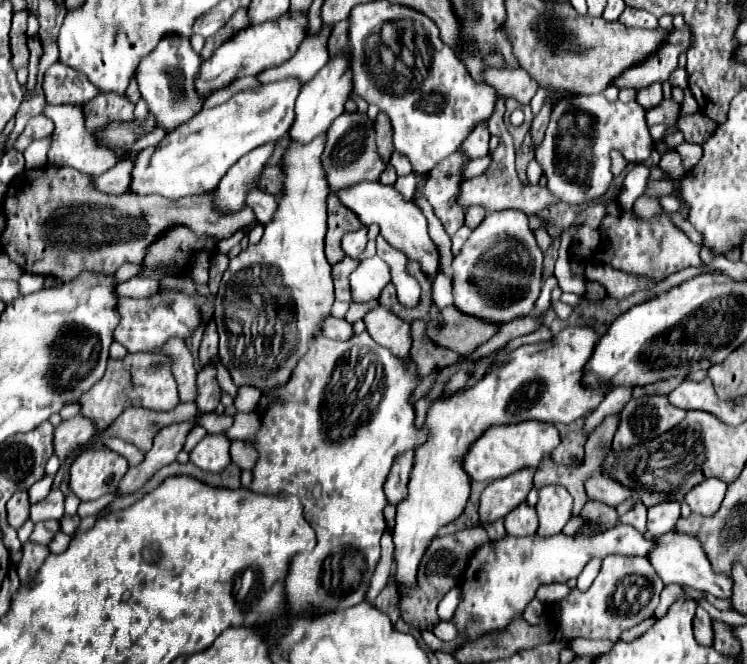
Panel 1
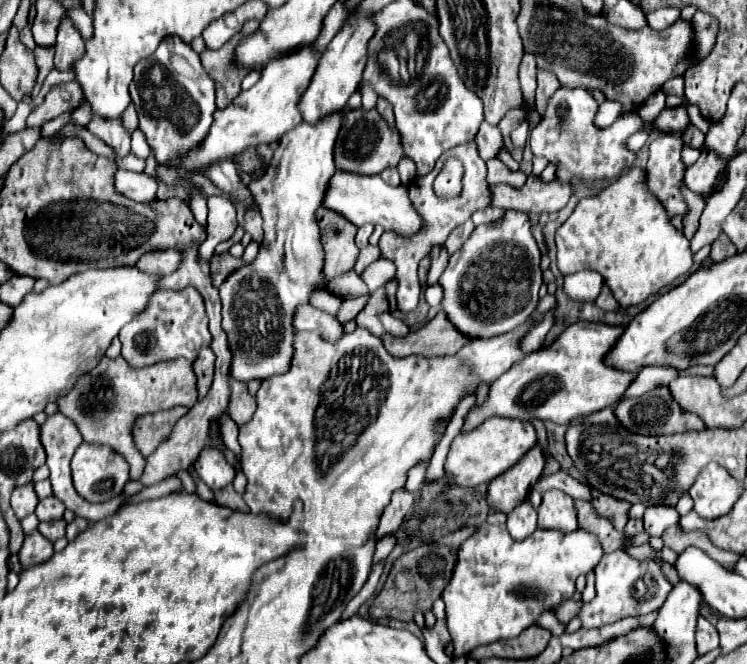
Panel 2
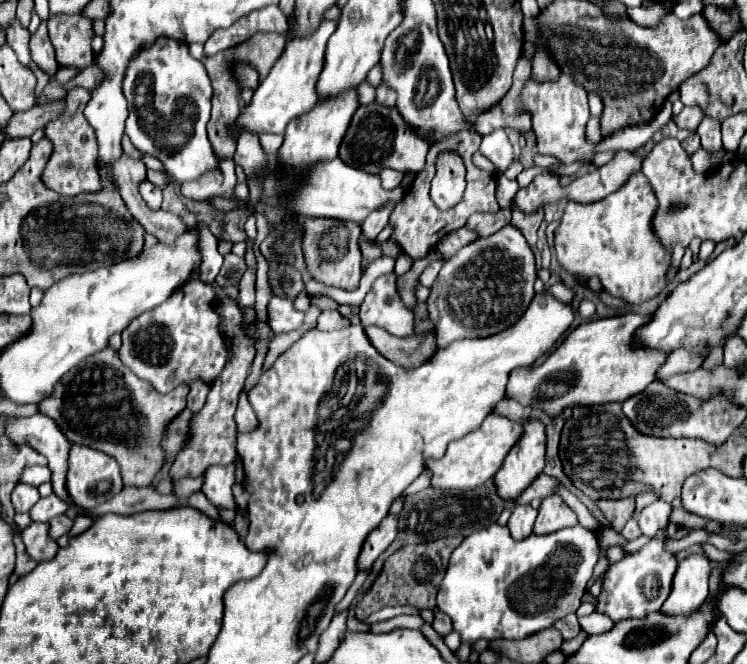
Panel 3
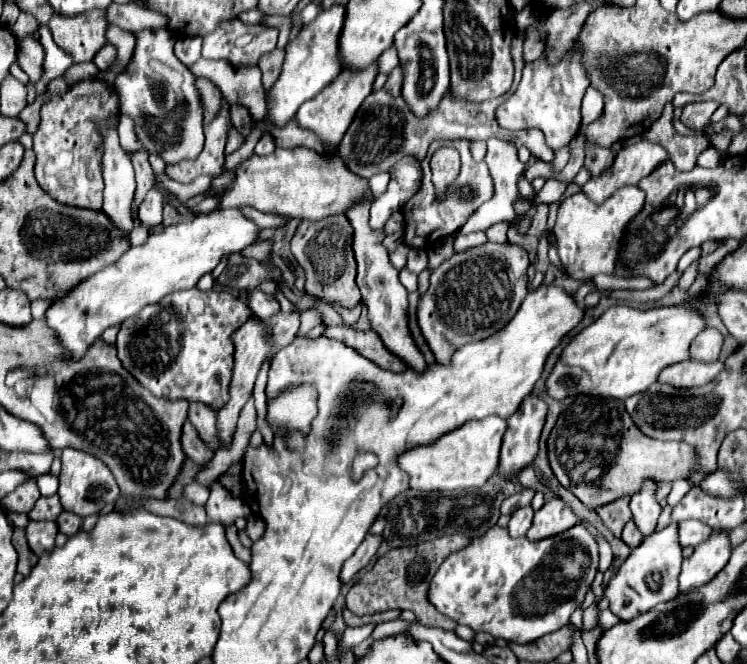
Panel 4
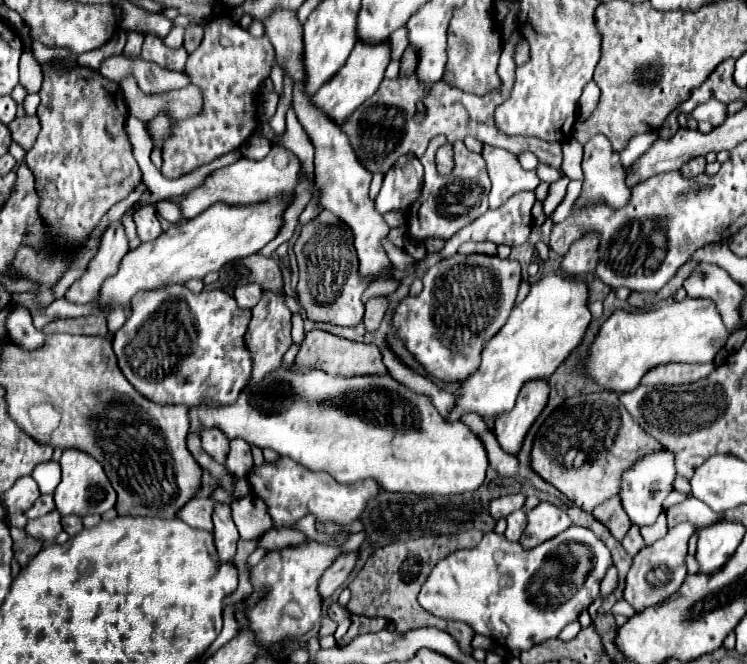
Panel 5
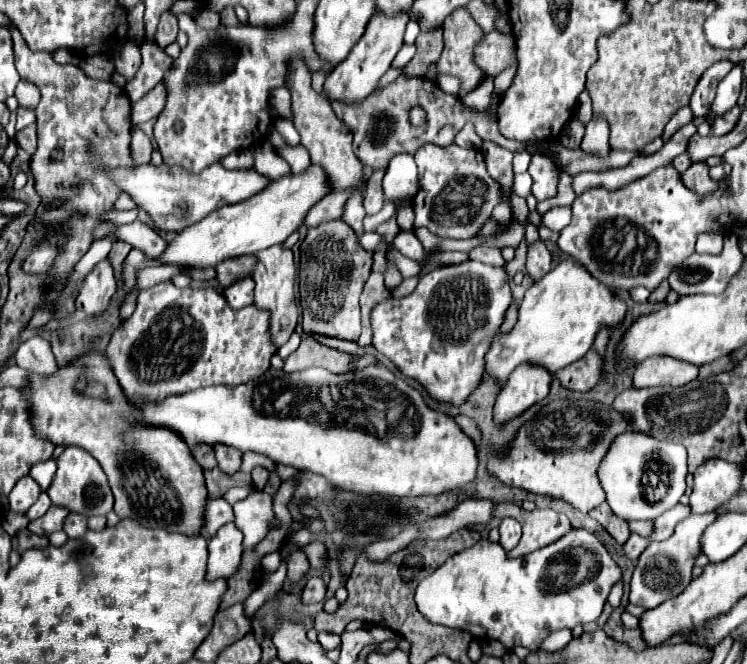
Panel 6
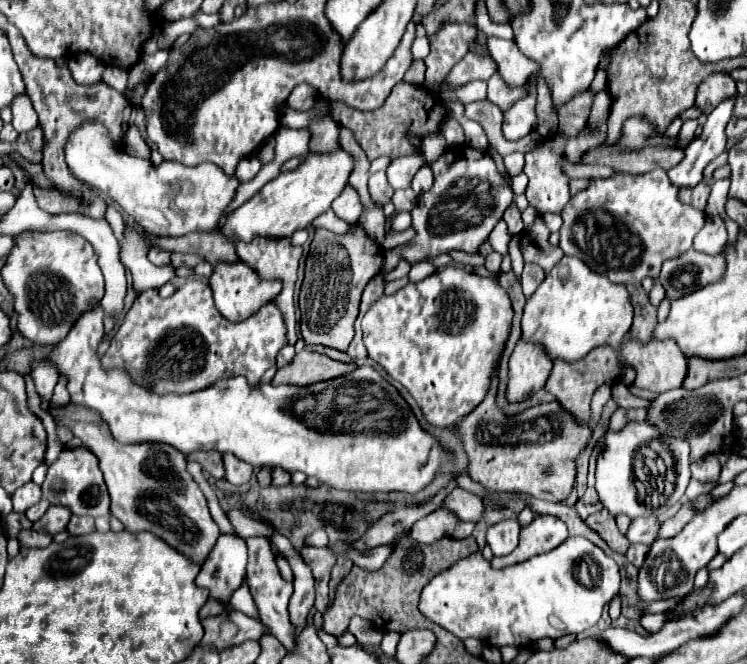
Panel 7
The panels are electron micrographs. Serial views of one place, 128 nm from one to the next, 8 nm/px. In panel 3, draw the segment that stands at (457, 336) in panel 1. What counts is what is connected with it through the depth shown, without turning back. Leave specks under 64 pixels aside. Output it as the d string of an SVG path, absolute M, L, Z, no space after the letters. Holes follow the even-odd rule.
M368 326L364 330L366 330L372 346L384 358L392 360L396 366L404 366L404 368L420 366L424 360L428 360L428 356L432 356L432 352L438 350L434 330L422 332L422 334L412 334L406 338L392 336L390 332L376 328L376 326Z

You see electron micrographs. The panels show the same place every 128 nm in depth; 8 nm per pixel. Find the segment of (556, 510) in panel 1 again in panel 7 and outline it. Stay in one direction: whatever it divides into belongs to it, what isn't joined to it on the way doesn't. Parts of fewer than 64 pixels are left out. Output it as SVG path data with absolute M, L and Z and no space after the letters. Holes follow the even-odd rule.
M456 486L442 502L444 508L452 510L460 520L464 522L478 522L484 512L486 512L486 506L484 502L480 500L480 496L472 494L472 492L466 492L462 490L460 486ZM536 514L528 526L522 526L520 544L516 546L516 550L506 556L492 558L492 566L506 568L506 566L524 562L530 556L550 552L552 548L562 544L566 538L568 538L568 528L560 518L550 514Z

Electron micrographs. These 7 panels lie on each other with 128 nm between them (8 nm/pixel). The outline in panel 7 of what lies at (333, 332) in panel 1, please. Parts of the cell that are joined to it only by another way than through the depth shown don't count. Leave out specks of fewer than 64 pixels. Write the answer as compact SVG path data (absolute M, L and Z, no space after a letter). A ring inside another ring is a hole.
M238 262L238 264L218 264L214 268L214 274L210 276L210 286L212 286L212 292L214 292L216 308L230 322L238 322L238 320L244 320L244 318L252 316L262 304L268 304L276 296L276 292L278 292L278 284L276 282L260 280L258 274L244 262Z

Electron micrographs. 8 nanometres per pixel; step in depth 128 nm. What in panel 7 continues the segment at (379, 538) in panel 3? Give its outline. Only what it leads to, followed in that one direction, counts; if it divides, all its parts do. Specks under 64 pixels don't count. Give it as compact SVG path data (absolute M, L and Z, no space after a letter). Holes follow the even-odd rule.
M267 524L268 528L272 530L270 542L272 546L286 556L286 560L292 566L294 572L294 594L290 598L290 620L292 624L302 630L306 626L306 618L310 614L310 610L314 608L314 600L316 600L316 580L312 576L312 570L306 566L306 562L300 558L300 554L294 550L294 546L276 532L276 528Z

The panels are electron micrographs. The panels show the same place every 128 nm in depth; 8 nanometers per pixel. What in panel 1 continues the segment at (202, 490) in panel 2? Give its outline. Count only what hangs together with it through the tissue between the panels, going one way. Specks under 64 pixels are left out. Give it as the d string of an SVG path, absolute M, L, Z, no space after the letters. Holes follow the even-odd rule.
M221 391L220 402L225 406L225 414L234 418L233 426L224 434L230 440L244 441L252 437L260 428L260 417L256 413L238 413L233 405L233 399L224 391ZM196 425L187 435L183 450L187 453L194 448L198 442L207 434L207 431L200 425Z

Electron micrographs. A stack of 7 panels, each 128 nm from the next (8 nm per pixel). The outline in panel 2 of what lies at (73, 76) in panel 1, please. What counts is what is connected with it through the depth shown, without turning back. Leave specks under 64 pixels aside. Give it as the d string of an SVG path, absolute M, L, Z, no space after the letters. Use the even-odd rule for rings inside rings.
M76 80L66 84L56 84L46 94L44 102L28 116L28 126L42 126L44 122L60 116L66 110L76 108L84 100L84 92Z

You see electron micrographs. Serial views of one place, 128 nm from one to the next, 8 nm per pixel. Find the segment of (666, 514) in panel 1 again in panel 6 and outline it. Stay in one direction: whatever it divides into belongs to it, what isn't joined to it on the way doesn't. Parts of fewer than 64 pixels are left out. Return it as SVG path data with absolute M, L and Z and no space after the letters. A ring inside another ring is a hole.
M638 430L620 434L612 442L612 448L608 450L606 458L600 464L600 482L602 488L606 490L606 500L614 514L618 514L624 520L654 520L658 514L678 504L686 490L684 476L686 476L686 448L670 440L666 442L650 438L646 434L640 434ZM654 452L660 452L658 462L664 464L668 472L668 484L664 488L652 488L650 482L644 484L644 480L648 480L648 464L654 462Z

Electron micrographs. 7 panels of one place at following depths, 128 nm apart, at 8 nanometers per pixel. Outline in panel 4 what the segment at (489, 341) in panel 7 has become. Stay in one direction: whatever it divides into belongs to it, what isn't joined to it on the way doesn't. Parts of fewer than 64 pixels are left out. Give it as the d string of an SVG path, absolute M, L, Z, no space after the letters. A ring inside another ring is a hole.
M486 242L454 254L432 272L430 288L418 302L418 324L436 362L448 364L456 348L492 336L514 318L528 294L528 266L528 252L522 246Z

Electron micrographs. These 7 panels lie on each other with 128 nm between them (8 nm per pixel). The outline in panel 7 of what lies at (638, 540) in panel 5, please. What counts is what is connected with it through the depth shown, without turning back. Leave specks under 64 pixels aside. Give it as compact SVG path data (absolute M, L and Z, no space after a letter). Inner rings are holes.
M630 544L628 552L626 552L626 558L628 558L628 562L632 562L636 568L640 568L642 562L644 562L646 552L648 552L648 546L646 546L646 544Z

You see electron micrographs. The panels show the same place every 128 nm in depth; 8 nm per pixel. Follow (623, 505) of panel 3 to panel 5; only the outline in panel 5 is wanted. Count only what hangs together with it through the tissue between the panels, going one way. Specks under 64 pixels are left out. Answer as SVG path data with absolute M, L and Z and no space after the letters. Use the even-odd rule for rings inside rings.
M618 496L612 498L612 500L608 500L608 502L604 502L604 504L600 504L600 506L596 506L596 508L592 510L592 516L594 516L596 520L600 520L600 522L612 532L612 536L614 536L616 540L622 540L624 534L626 534L628 528L630 528L628 514L624 512Z

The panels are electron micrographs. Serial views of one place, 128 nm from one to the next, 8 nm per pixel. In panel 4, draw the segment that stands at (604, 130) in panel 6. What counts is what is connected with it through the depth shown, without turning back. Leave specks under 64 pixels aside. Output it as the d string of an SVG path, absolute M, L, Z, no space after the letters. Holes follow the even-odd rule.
M588 146L586 148L586 160L584 160L584 166L592 172L592 176L600 174L604 168L608 168L614 160L614 154L612 150L608 148L600 148L600 146ZM638 186L620 188L604 204L590 202L582 192L564 198L556 218L556 248L570 278L592 280L596 274L612 276L618 270L618 248L626 236L628 224L644 206L644 192Z

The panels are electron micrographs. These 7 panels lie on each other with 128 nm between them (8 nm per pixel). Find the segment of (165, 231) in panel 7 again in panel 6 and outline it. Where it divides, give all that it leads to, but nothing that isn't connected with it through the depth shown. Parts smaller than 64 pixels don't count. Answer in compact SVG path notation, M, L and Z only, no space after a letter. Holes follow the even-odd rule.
M218 162L208 166L200 174L192 174L182 168L168 168L164 164L160 164L160 166L144 164L138 168L132 168L132 170L116 168L110 174L116 180L118 188L122 192L128 192L134 198L134 202L138 204L138 208L152 216L156 228L170 230L170 232L182 232L188 224L202 220L208 212L212 212L224 204L244 202L244 200L256 196L258 192L262 192L270 184L270 178L258 174L254 168L226 170Z

